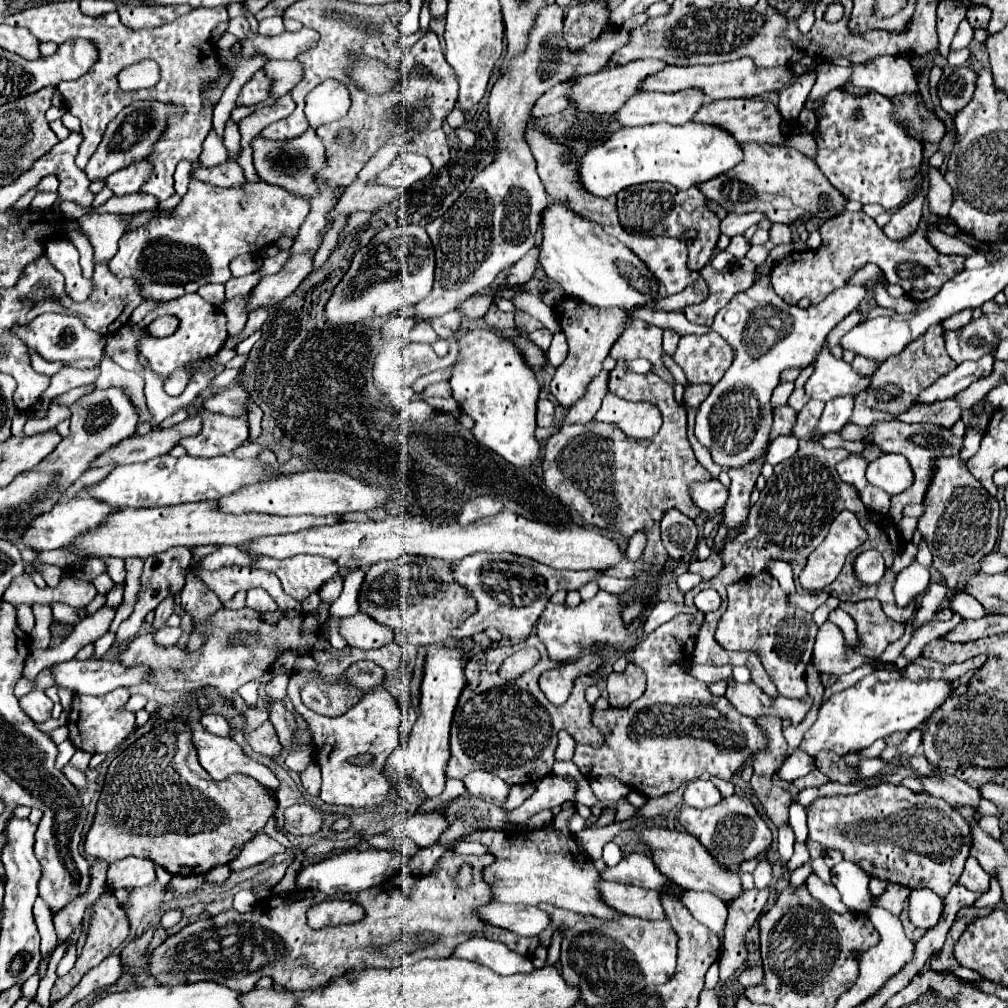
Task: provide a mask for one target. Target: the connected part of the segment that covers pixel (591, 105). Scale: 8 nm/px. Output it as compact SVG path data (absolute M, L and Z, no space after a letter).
M639 59L631 61L627 65L615 65L601 69L599 73L585 75L575 81L573 91L571 91L571 103L579 107L579 111L591 111L591 113L617 113L621 105L625 105L631 97L635 97L641 91L641 85L647 77L663 71L667 67L665 61L657 59Z

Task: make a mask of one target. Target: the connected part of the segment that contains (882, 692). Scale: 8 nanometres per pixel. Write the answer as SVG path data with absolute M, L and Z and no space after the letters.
M867 675L861 681L857 681L853 687L839 691L825 701L825 705L819 709L819 719L805 733L801 741L801 749L807 751L811 757L815 757L821 749L835 751L835 753L865 749L873 741L887 737L895 731L911 731L899 727L915 729L921 723L925 723L943 705L949 693L953 693L953 683L947 679L911 681L905 675L901 675L895 681L881 683L873 675Z

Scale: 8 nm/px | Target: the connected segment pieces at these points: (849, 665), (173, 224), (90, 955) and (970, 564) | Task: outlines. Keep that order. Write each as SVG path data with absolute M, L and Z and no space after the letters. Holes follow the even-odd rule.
M825 621L819 627L815 649L813 649L813 661L819 673L831 673L831 675L845 675L855 671L857 667L869 663L863 661L859 655L849 655L845 649L845 637L837 625Z
M191 179L187 195L171 215L153 217L149 223L125 231L125 235L119 241L119 253L109 261L109 267L117 277L133 277L143 287L143 293L149 299L177 299L197 291L205 283L227 283L231 279L229 261L237 255L261 253L265 245L271 245L281 237L297 237L301 221L305 221L307 213L309 199L305 195L287 191L281 185L257 181L247 183L245 189L221 189Z
M101 895L97 899L97 903L91 907L91 919L89 919L89 933L87 933L87 939L85 939L85 945L83 945L83 951L75 963L75 967L69 971L69 975L65 977L59 977L57 979L57 985L53 985L51 989L51 1003L57 1003L59 999L63 999L79 981L81 977L95 965L99 965L101 959L105 959L109 953L113 953L129 935L129 919L123 911L123 907L117 903L117 899L113 895Z
M959 455L953 457L935 457L931 461L933 473L931 483L925 493L925 513L917 521L917 531L927 541L933 553L933 567L943 575L947 589L959 593L957 587L965 573L971 573L979 561L989 555L999 537L999 503L993 499L981 483L969 473ZM959 491L959 495L957 495Z

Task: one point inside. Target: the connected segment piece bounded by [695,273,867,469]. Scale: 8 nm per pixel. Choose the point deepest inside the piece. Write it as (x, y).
(734, 422)

